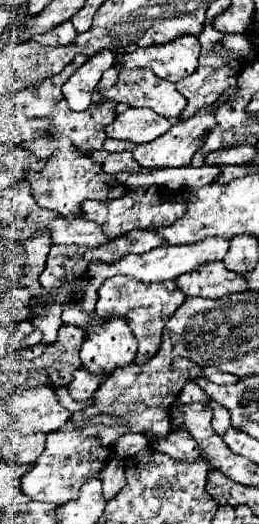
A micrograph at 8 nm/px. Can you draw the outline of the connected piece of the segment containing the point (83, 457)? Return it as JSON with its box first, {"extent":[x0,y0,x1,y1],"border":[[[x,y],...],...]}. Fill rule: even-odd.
{"extent":[22,421,110,505],"border":[[[68,421],[60,429],[52,431],[46,439],[44,453],[36,459],[34,467],[22,477],[22,489],[24,493],[34,501],[46,501],[54,505],[62,505],[66,501],[72,501],[78,497],[78,489],[88,477],[98,477],[98,471],[106,467],[110,461],[108,449],[96,443],[96,431],[88,429],[82,433],[76,433],[72,429],[72,423]]]}

